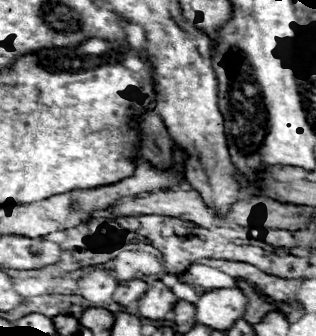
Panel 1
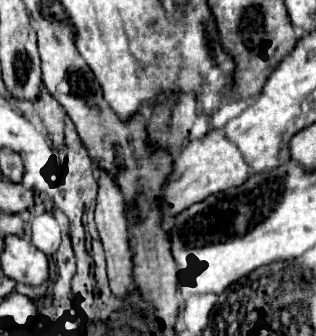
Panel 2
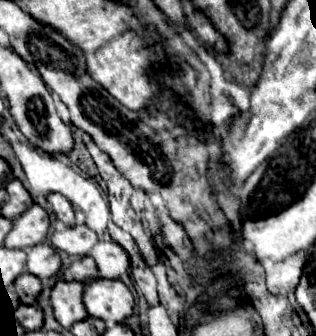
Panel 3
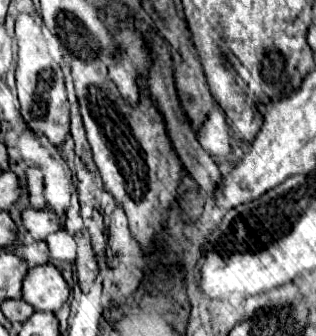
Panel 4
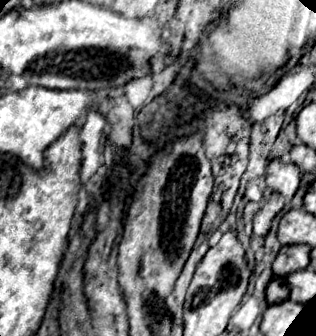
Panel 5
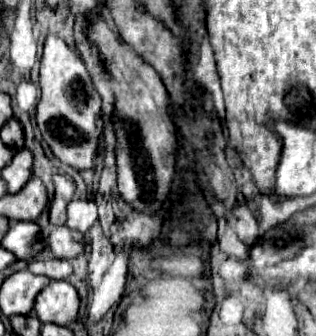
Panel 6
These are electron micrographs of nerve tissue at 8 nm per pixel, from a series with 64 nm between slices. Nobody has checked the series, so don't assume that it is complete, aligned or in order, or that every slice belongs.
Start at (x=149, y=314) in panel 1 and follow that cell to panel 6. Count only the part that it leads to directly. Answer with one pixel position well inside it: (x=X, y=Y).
(x=65, y=244)

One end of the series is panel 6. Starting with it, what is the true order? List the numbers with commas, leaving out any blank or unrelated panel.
6, 5, 4, 3, 2, 1

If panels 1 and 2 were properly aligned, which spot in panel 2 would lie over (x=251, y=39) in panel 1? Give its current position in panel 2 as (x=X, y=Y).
(x=285, y=208)

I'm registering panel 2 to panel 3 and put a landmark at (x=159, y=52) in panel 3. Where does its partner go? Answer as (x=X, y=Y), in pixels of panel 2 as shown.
(x=159, y=52)

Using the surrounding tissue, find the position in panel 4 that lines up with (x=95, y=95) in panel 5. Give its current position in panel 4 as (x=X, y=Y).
(x=251, y=195)

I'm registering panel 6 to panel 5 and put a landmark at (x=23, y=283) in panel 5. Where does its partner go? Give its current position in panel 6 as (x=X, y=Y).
(x=234, y=15)

